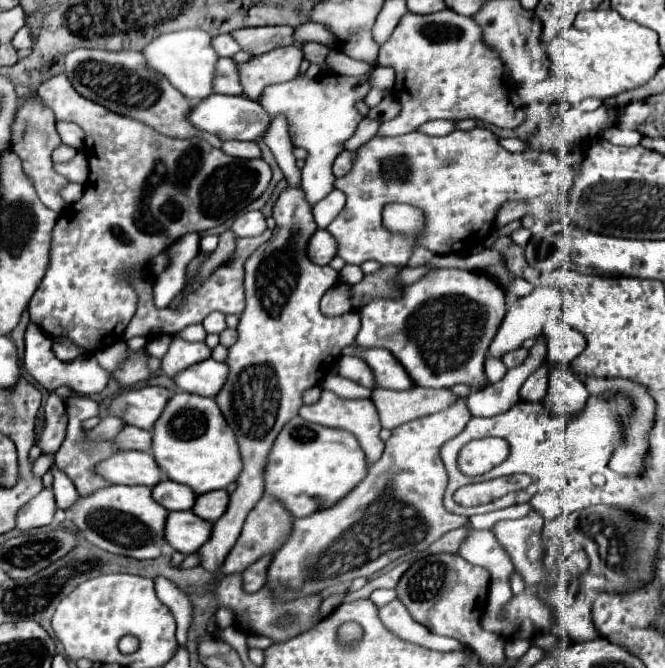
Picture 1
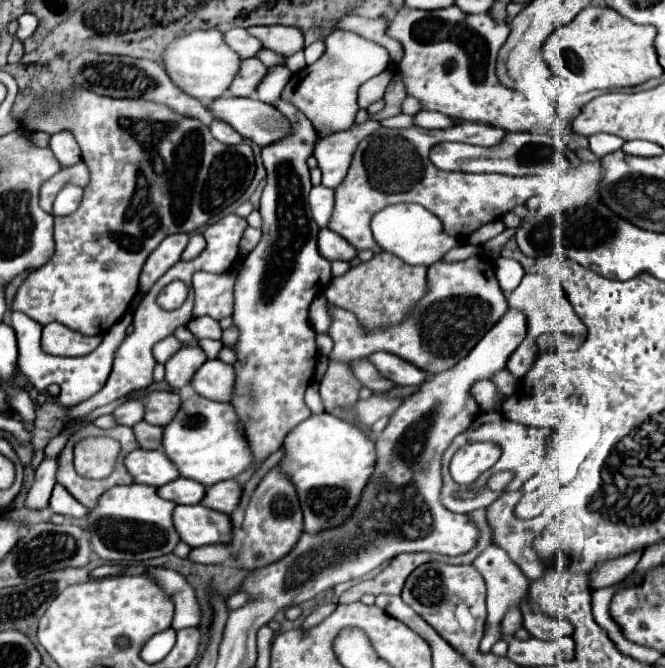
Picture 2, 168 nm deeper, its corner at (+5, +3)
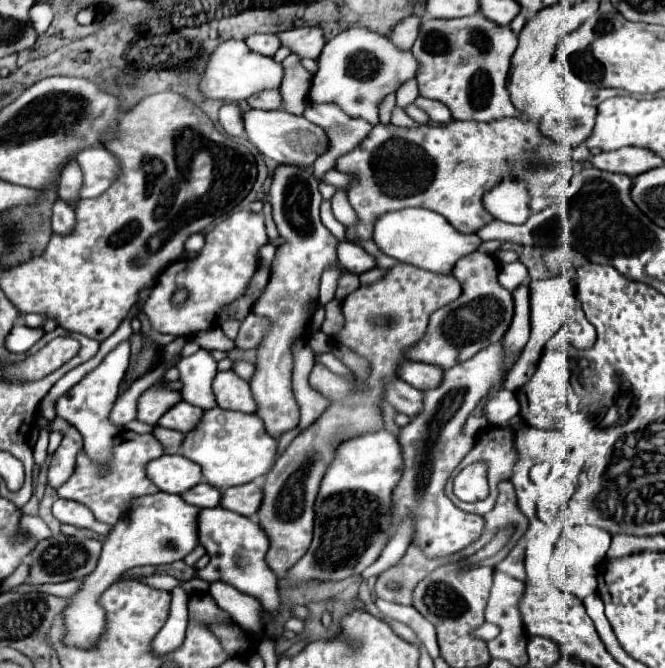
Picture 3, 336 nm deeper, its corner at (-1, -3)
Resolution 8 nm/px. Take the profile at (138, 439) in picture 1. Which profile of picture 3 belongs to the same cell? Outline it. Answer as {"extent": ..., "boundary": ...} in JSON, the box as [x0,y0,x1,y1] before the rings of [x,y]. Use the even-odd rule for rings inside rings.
{"extent":[151,426,183,454],"boundary":[[[155,426],[153,432],[151,432],[165,448],[165,454],[179,454],[181,452],[181,442],[183,442],[183,434],[177,432],[177,430],[169,430],[169,428],[161,428],[161,426]]]}

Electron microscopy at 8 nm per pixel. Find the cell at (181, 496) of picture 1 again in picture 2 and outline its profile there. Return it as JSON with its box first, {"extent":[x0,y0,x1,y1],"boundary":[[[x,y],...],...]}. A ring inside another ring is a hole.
{"extent":[159,478,207,504],"boundary":[[[177,478],[159,488],[159,494],[175,504],[199,504],[205,498],[205,492],[207,490],[203,484],[189,478]]]}

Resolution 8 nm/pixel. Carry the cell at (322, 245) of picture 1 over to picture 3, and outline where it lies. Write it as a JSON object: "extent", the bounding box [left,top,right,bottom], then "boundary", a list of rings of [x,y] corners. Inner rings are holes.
{"extent":[337,240,375,274],"boundary":[[[343,240],[337,246],[337,258],[341,268],[353,272],[353,274],[361,274],[367,272],[375,266],[375,258],[371,254],[367,254],[359,244]]]}

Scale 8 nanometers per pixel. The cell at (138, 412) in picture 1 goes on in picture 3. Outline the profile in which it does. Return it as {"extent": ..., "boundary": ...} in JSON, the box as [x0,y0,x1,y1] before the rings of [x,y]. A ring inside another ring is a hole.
{"extent":[157,400,203,434],"boundary":[[[181,400],[181,402],[175,404],[173,408],[169,408],[169,410],[159,418],[157,424],[163,426],[163,428],[179,430],[179,432],[185,434],[185,432],[189,432],[191,428],[197,426],[201,414],[203,414],[201,408],[197,408],[197,406],[193,406],[193,404]]]}

